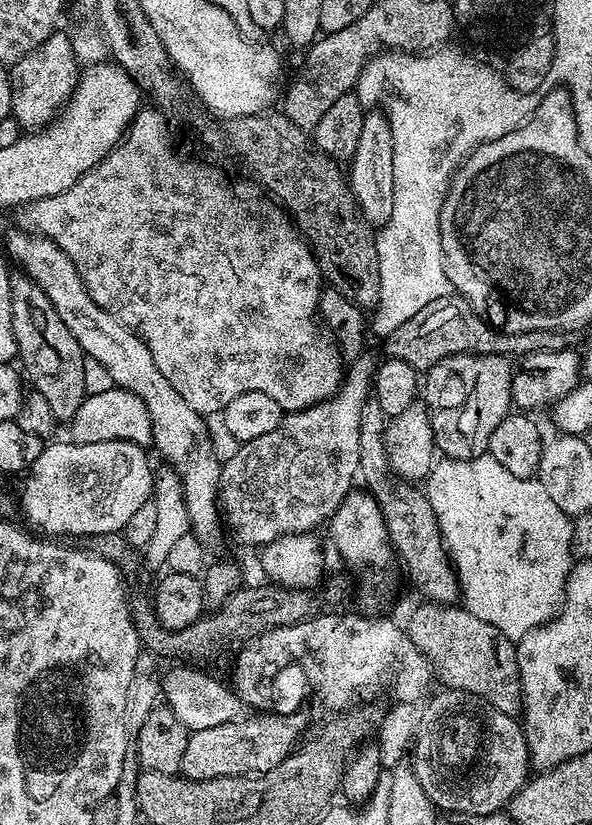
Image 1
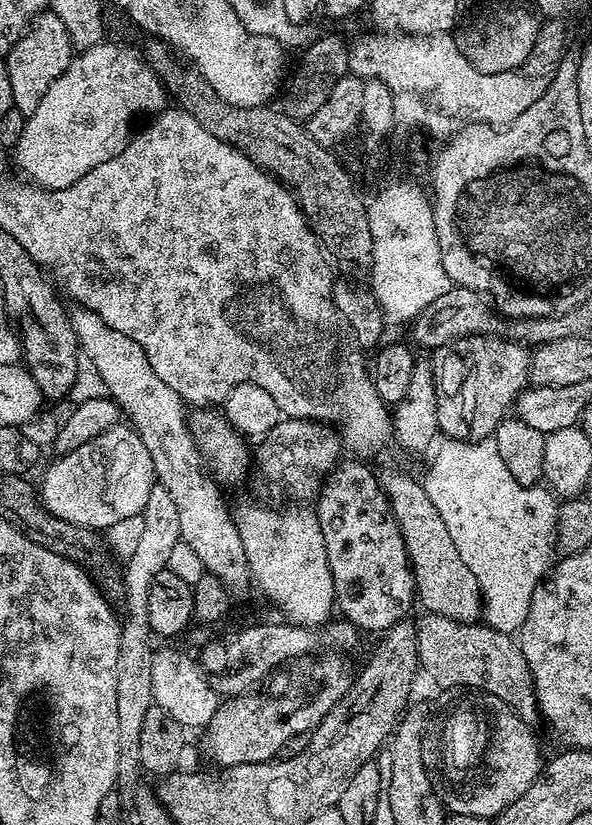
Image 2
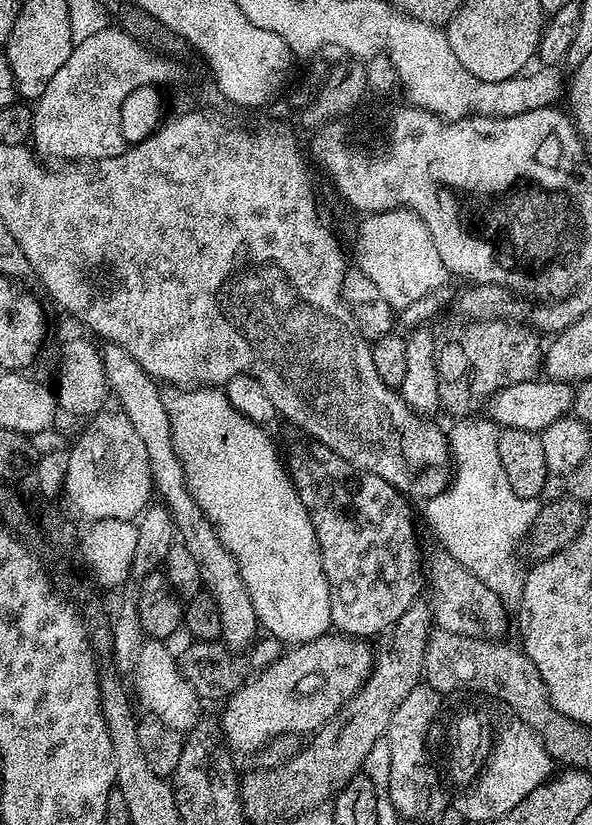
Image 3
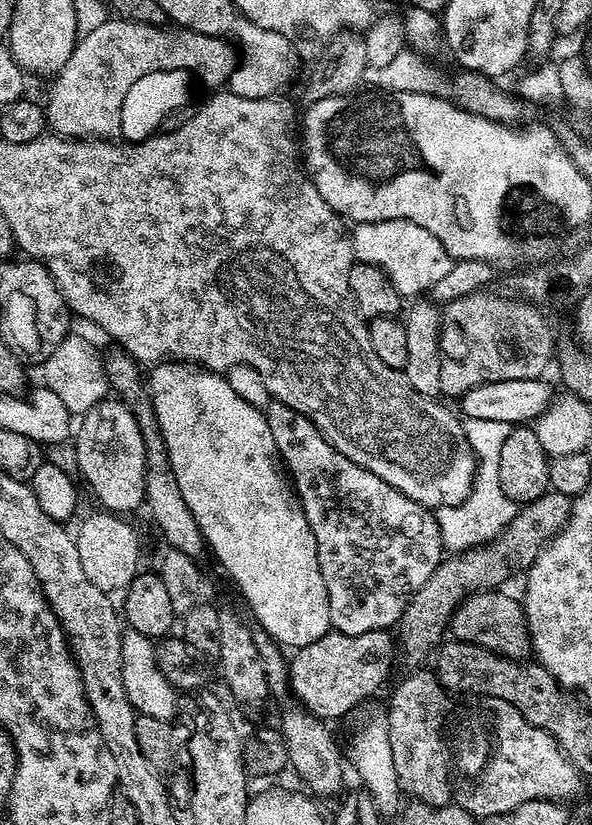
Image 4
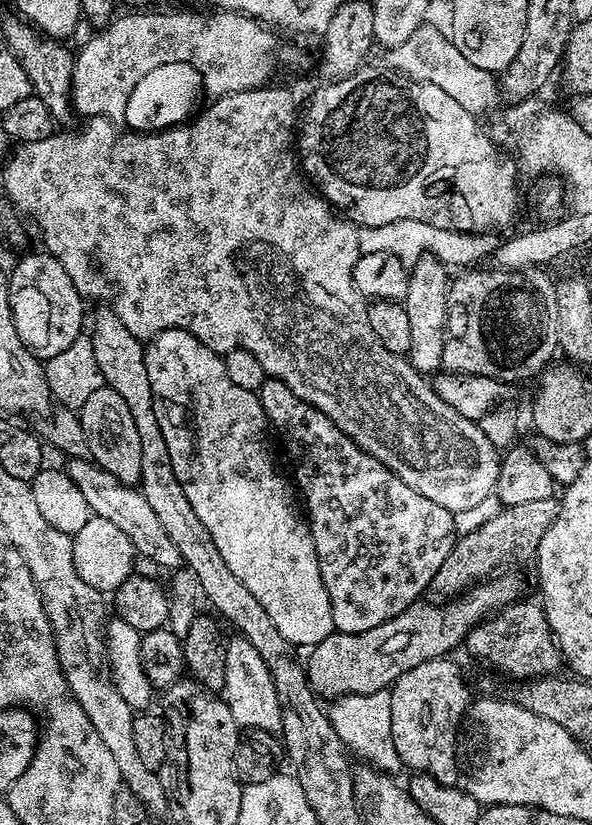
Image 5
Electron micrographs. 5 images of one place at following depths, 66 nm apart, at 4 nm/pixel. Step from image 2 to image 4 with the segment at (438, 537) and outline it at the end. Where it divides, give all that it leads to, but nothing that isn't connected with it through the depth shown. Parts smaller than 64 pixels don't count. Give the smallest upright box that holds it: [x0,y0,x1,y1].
[450,590,532,660]

